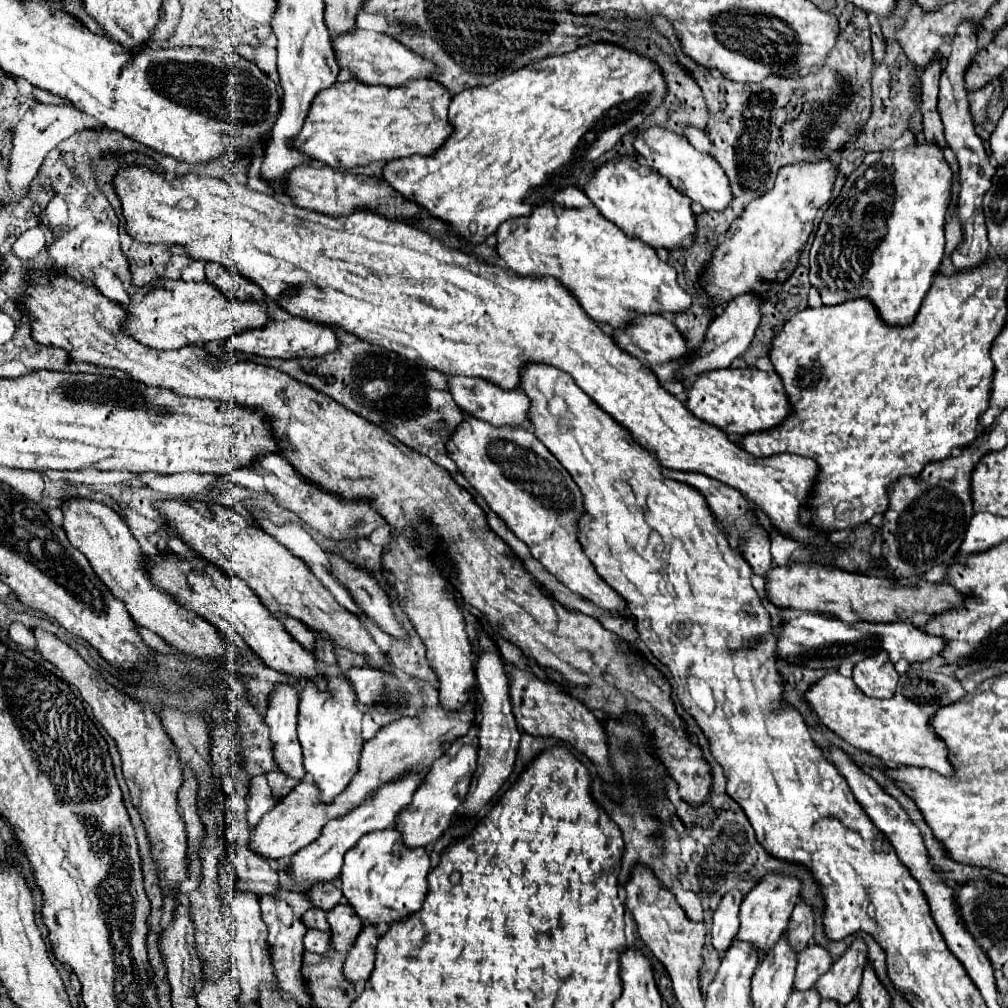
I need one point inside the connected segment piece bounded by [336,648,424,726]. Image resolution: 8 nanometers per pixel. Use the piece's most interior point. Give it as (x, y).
(390, 695)

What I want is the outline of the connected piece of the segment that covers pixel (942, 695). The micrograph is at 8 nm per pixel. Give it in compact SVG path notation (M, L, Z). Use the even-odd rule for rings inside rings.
M910 670L908 674L900 676L900 686L894 698L876 700L860 694L852 678L846 678L840 672L830 672L804 692L804 702L818 716L822 726L838 734L850 746L884 760L888 766L922 766L948 776L952 774L952 764L946 756L948 750L944 750L940 738L932 734L928 718L938 708L952 704L964 694L966 692L962 690L960 682L952 676Z

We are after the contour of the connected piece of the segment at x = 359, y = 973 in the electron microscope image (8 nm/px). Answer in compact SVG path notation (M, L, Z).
M364 926L362 932L356 938L354 948L348 952L344 962L344 978L350 984L356 984L358 980L368 980L374 968L374 950L376 950L376 928Z

